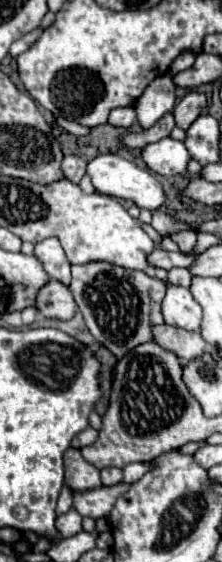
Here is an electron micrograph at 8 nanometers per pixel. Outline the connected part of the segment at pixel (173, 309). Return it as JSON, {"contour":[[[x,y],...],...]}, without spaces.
{"contour":[[[168,286],[166,296],[162,300],[162,316],[166,324],[192,330],[192,332],[200,332],[202,308],[194,300],[190,288]]]}

